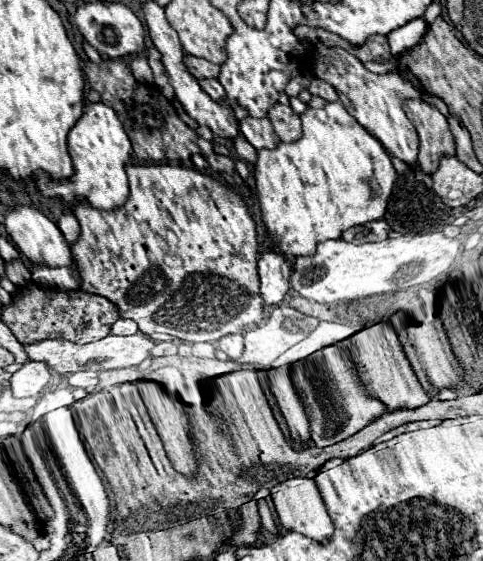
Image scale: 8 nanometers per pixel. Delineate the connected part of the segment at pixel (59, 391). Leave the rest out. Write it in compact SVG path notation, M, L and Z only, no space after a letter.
M58 386L54 390L46 390L42 394L40 402L36 404L36 408L32 410L32 418L38 420L46 412L56 410L56 408L62 408L62 406L70 406L72 402L74 402L74 396L72 396L72 388L70 386Z

